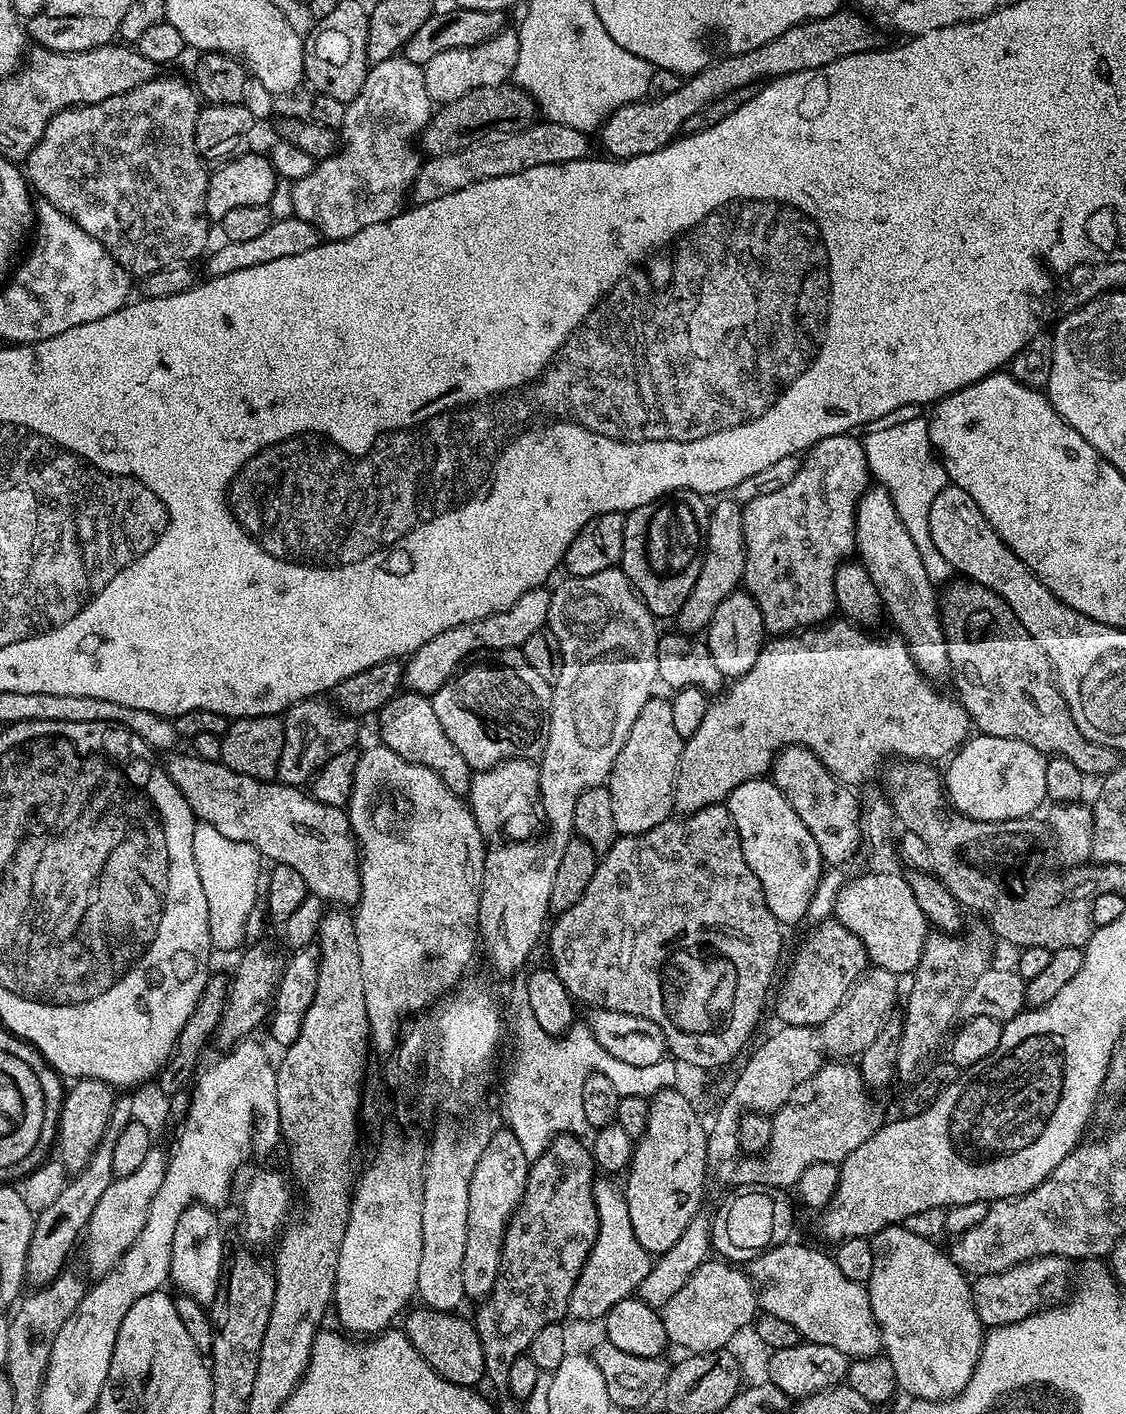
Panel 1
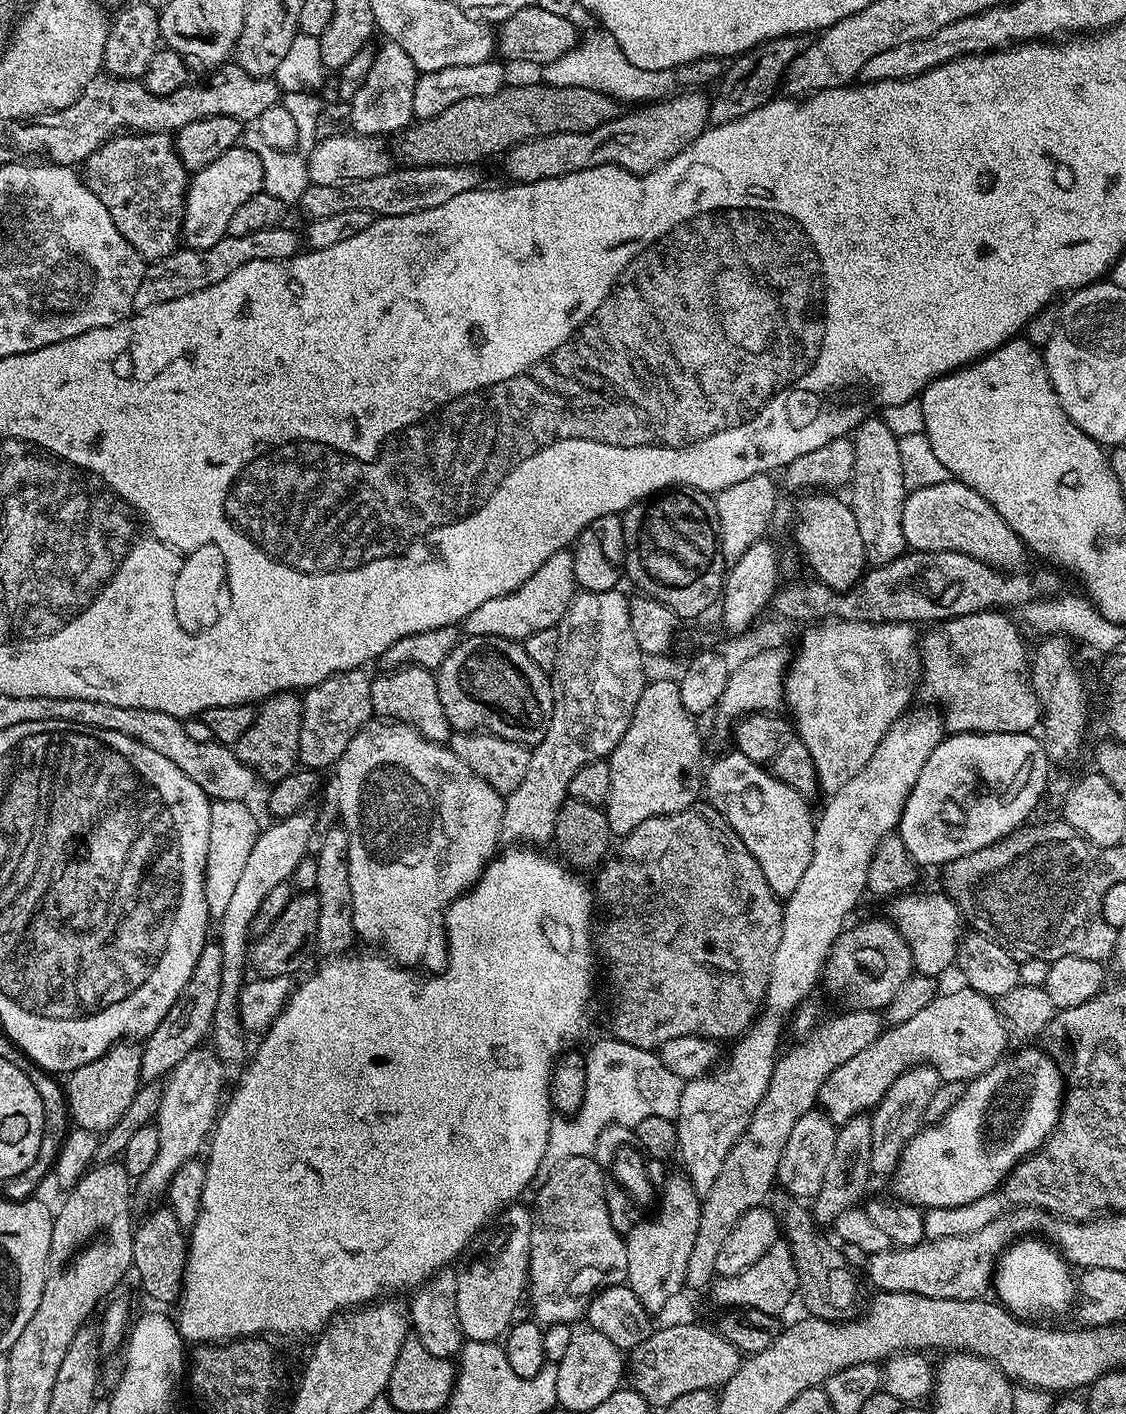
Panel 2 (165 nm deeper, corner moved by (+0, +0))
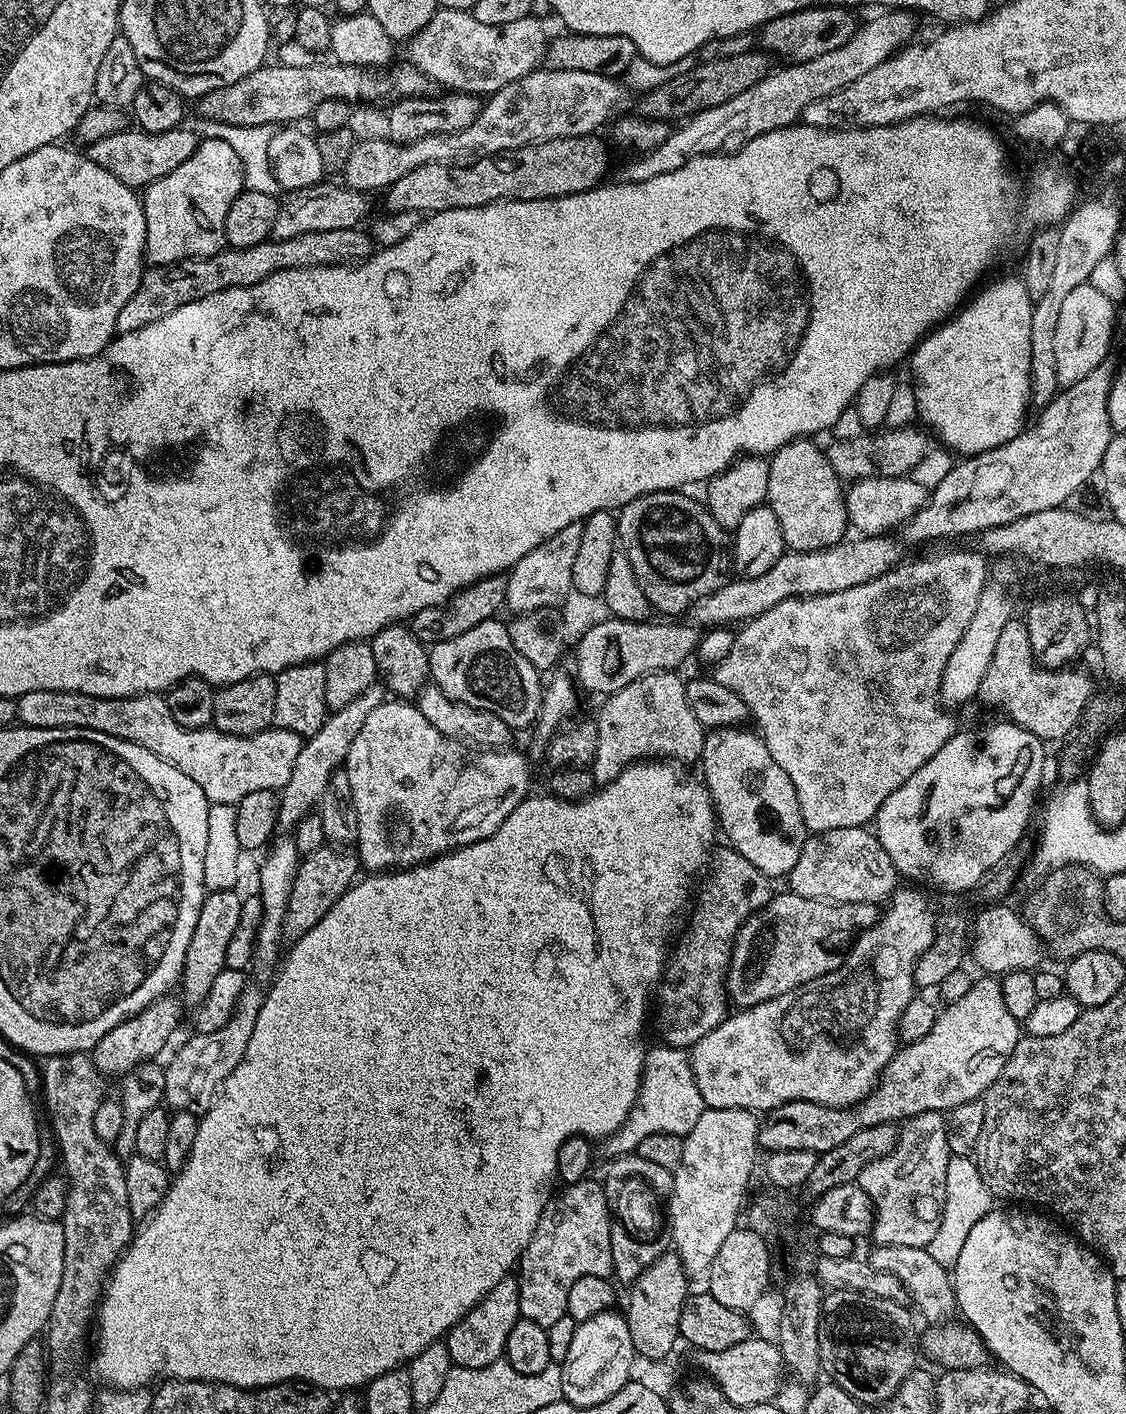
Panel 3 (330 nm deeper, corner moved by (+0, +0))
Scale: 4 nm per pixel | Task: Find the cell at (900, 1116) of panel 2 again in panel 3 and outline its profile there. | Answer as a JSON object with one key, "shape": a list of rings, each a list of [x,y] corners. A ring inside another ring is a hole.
{"shape":[[[923,1112],[910,1117],[903,1121],[892,1151],[862,1170],[858,1183],[872,1200],[870,1236],[877,1245],[927,1248],[930,1238],[938,1232],[950,1155],[946,1142],[947,1125],[942,1112]]]}

